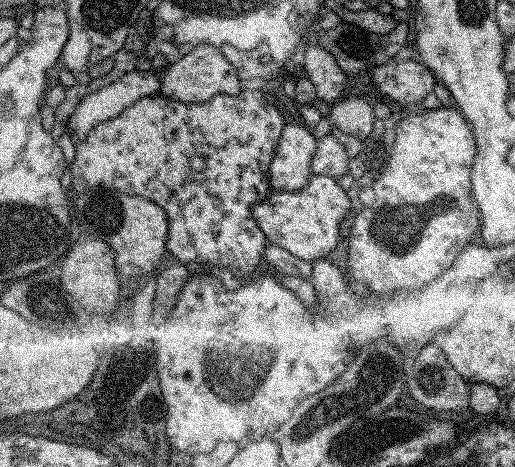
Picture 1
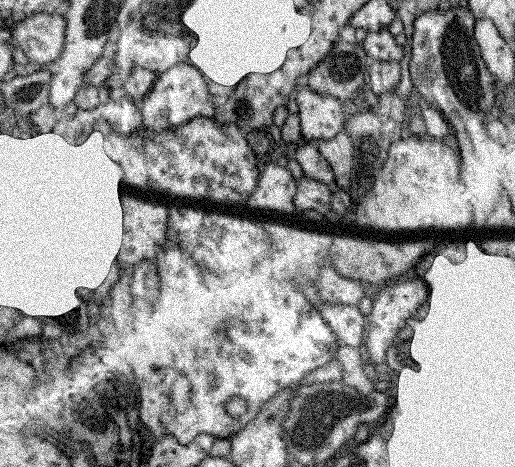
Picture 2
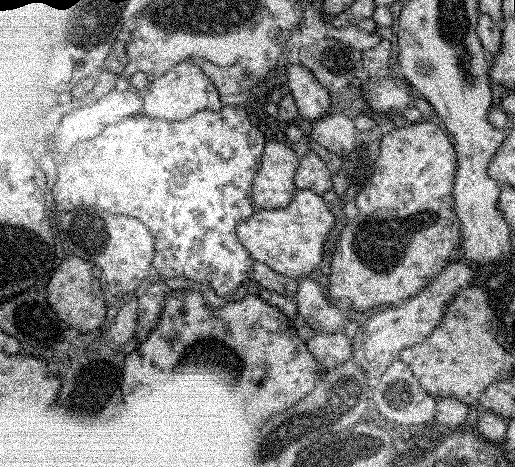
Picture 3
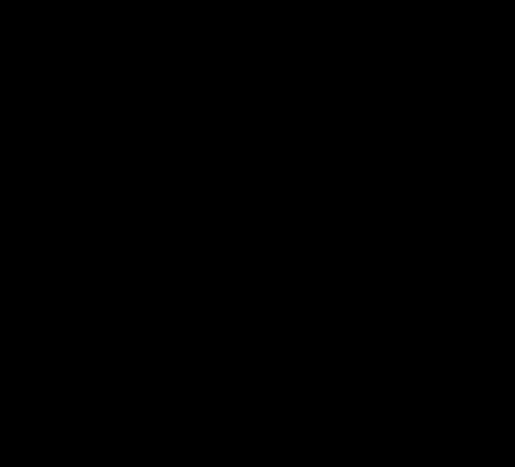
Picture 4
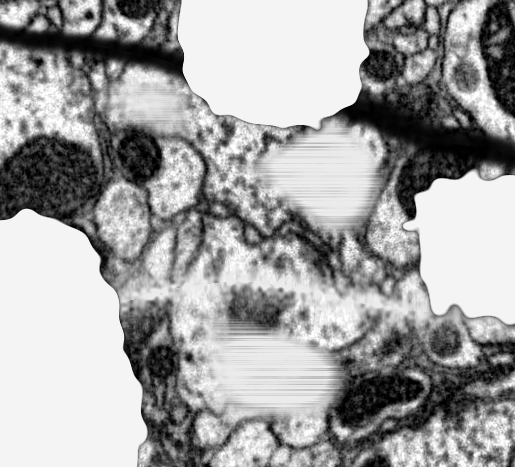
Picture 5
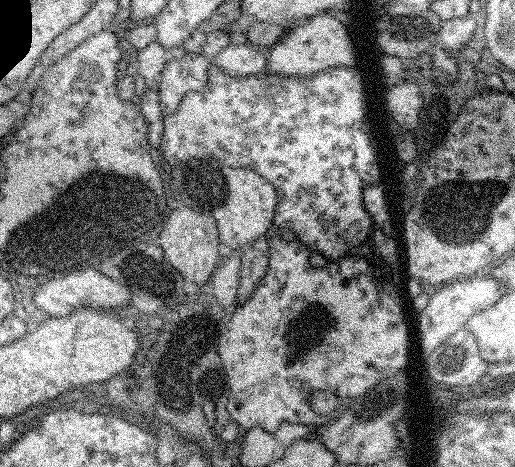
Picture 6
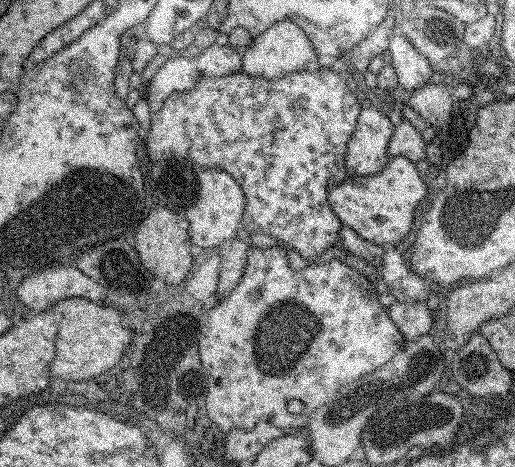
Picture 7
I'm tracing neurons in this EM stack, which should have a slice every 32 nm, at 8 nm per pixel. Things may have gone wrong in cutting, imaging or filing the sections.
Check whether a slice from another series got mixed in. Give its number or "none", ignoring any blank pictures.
none

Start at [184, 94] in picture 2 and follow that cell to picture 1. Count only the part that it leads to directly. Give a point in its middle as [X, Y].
[205, 73]

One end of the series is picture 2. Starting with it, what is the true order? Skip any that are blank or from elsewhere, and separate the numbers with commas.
2, 6, 5, 7, 3, 1

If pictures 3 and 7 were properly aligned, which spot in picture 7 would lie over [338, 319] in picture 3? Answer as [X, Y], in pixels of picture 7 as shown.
[422, 288]

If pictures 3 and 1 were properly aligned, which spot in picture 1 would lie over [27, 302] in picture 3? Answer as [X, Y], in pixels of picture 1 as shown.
[43, 284]

